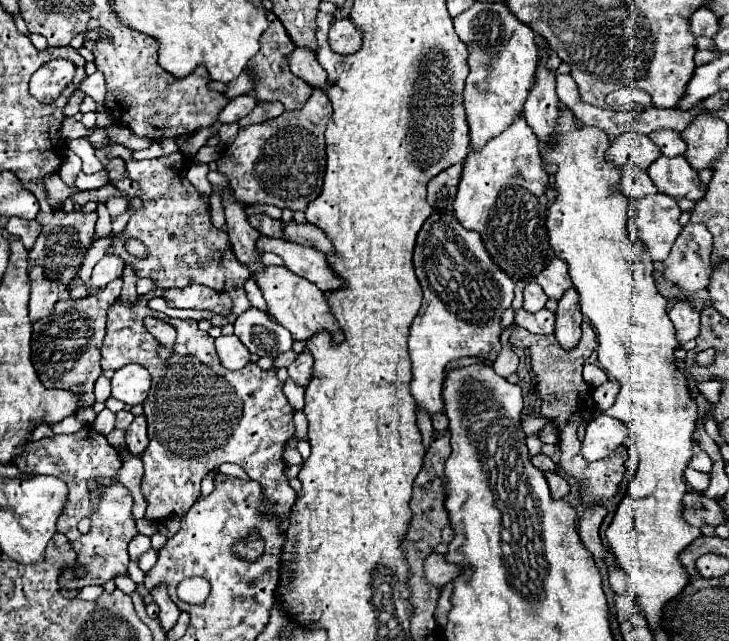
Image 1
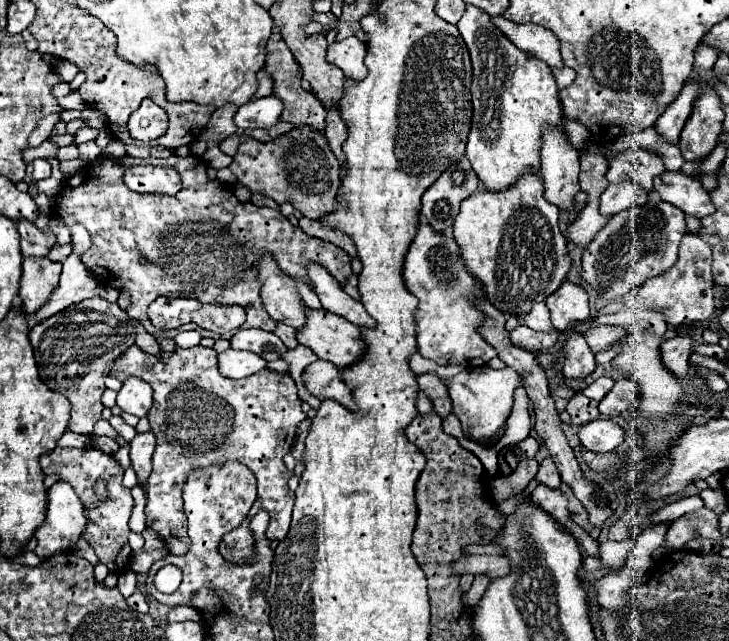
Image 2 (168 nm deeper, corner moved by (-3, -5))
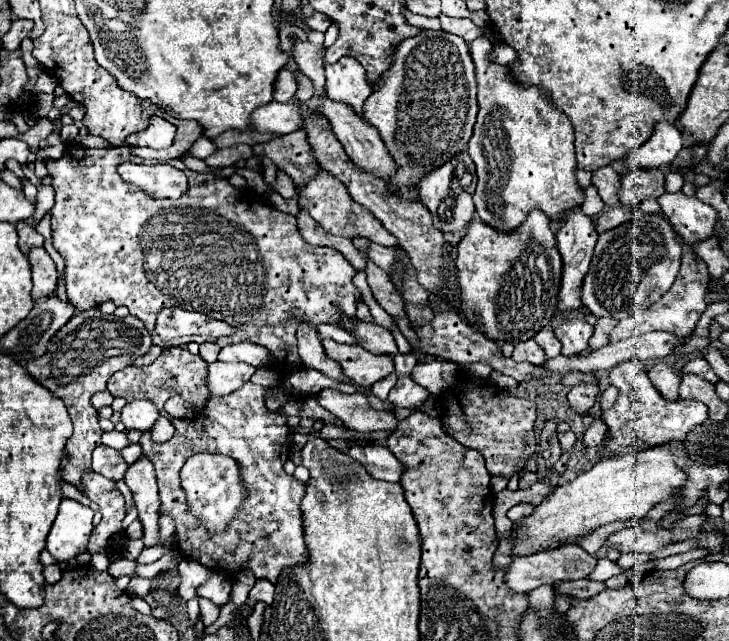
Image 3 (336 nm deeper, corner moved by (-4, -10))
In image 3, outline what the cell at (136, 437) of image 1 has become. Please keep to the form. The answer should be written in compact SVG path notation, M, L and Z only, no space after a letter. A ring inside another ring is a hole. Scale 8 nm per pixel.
M142 456L138 462L134 462L124 478L126 486L134 494L134 504L138 510L138 518L144 526L144 544L156 546L160 542L160 526L158 526L158 510L160 510L160 496L156 486L156 476L152 462L148 462L146 456Z

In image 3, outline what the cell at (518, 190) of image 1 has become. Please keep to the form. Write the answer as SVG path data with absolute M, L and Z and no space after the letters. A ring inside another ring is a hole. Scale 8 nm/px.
M530 212L528 220L516 232L512 232L512 236L504 236L504 232L496 232L494 228L488 228L482 220L474 218L466 228L466 236L456 248L454 264L458 270L462 312L468 320L474 320L482 328L486 338L494 342L518 344L522 340L534 338L550 324L558 304L562 258L556 248L550 220L542 212Z

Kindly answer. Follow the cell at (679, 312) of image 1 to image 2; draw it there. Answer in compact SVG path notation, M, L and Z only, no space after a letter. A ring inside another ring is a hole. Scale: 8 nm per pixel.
M679 333L673 339L665 341L661 347L665 367L669 367L669 371L679 375L681 379L689 371L689 355L691 355L693 343L695 343L695 339L691 337L691 333Z

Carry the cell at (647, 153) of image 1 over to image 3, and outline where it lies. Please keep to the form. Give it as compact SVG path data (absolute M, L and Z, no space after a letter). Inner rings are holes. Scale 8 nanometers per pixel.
M658 168L626 172L622 176L620 202L630 210L642 210L644 214L658 214L658 198L664 194L664 174Z

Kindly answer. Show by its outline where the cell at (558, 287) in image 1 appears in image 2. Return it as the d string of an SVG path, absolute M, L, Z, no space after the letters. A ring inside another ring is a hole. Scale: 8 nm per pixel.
M565 279L561 287L547 297L551 323L559 331L567 331L569 323L589 319L589 295L583 287Z

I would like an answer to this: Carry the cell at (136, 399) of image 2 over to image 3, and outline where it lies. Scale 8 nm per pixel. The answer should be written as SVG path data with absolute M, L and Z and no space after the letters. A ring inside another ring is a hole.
M132 400L122 408L122 422L126 430L150 432L158 416L158 408L150 400Z

